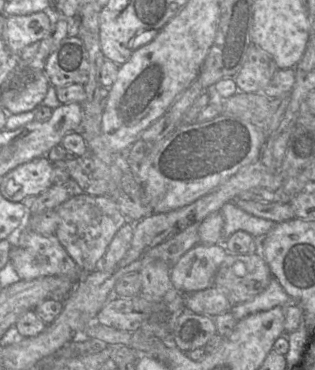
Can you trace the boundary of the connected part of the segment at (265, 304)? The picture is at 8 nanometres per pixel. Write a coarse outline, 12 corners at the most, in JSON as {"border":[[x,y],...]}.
{"border":[[272,277],[253,299],[232,305],[240,320],[248,315],[287,306],[291,298]]}

